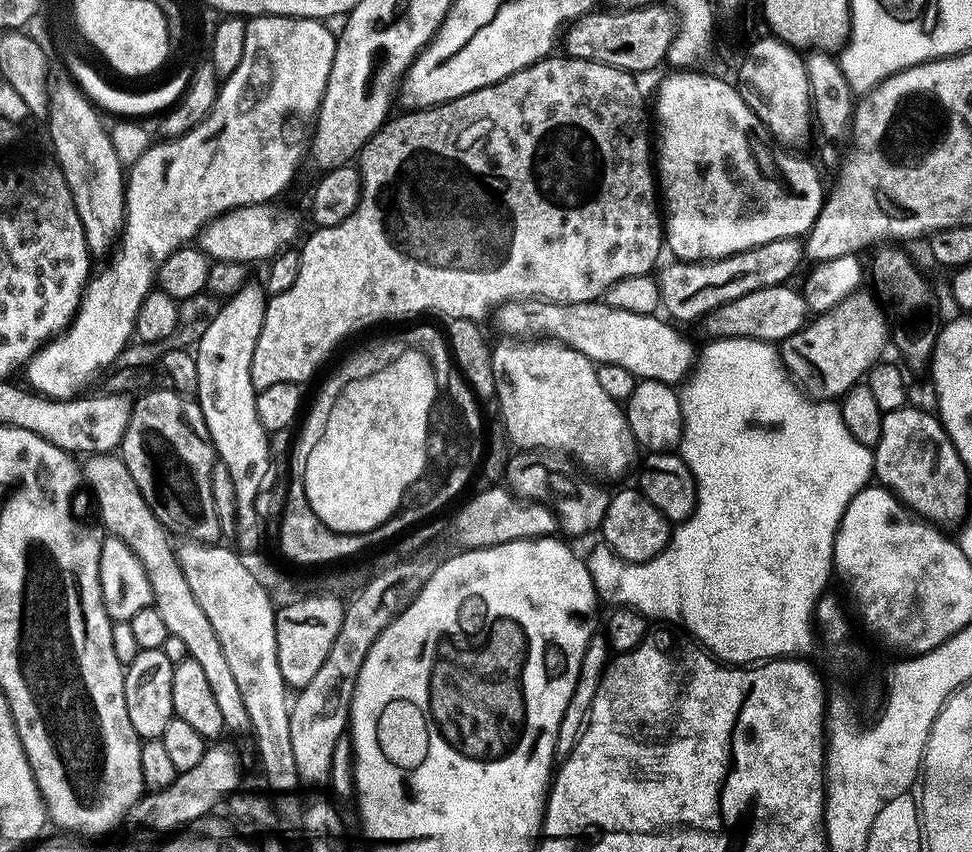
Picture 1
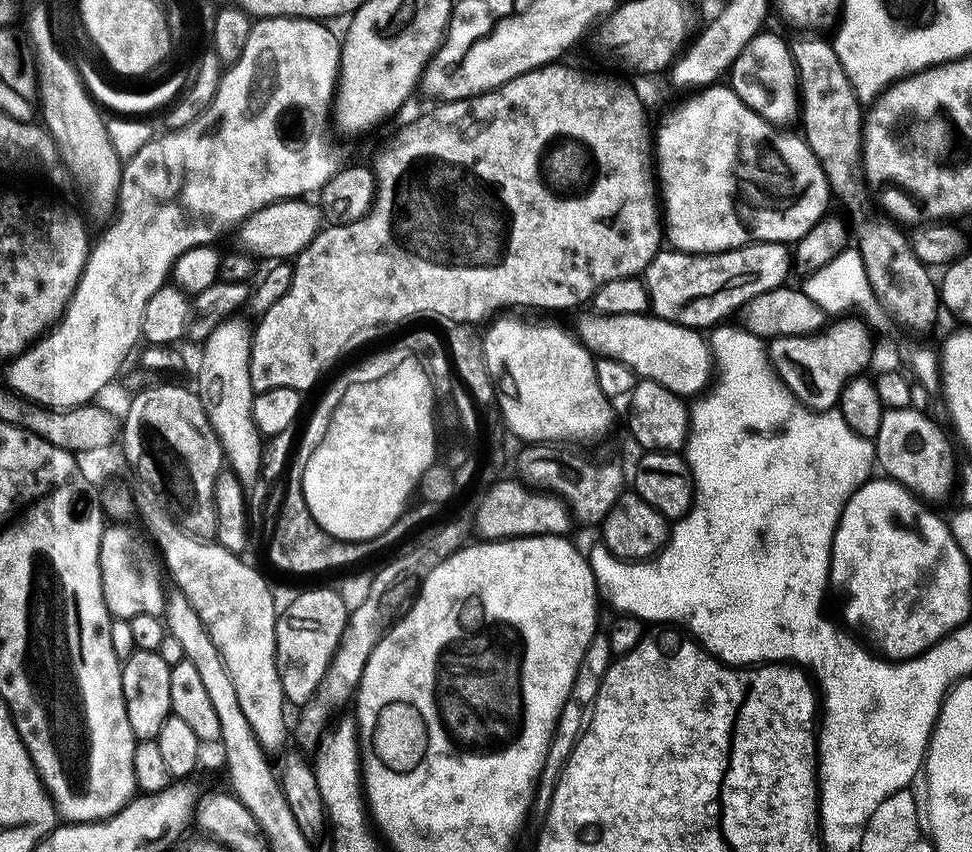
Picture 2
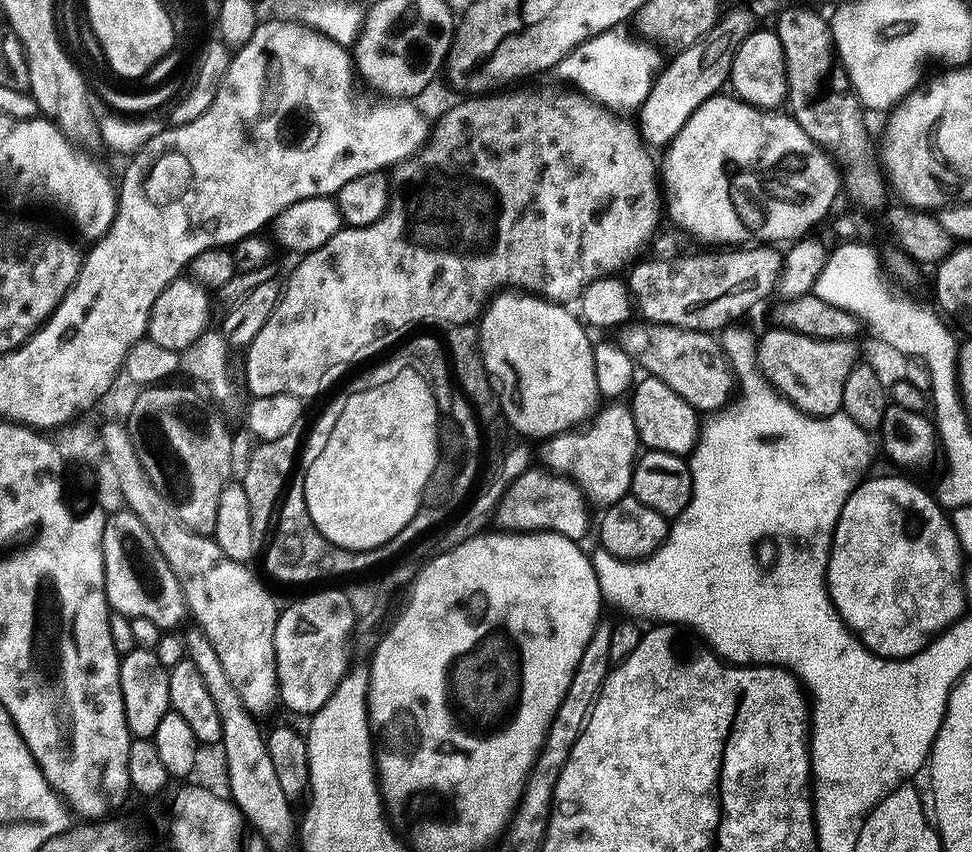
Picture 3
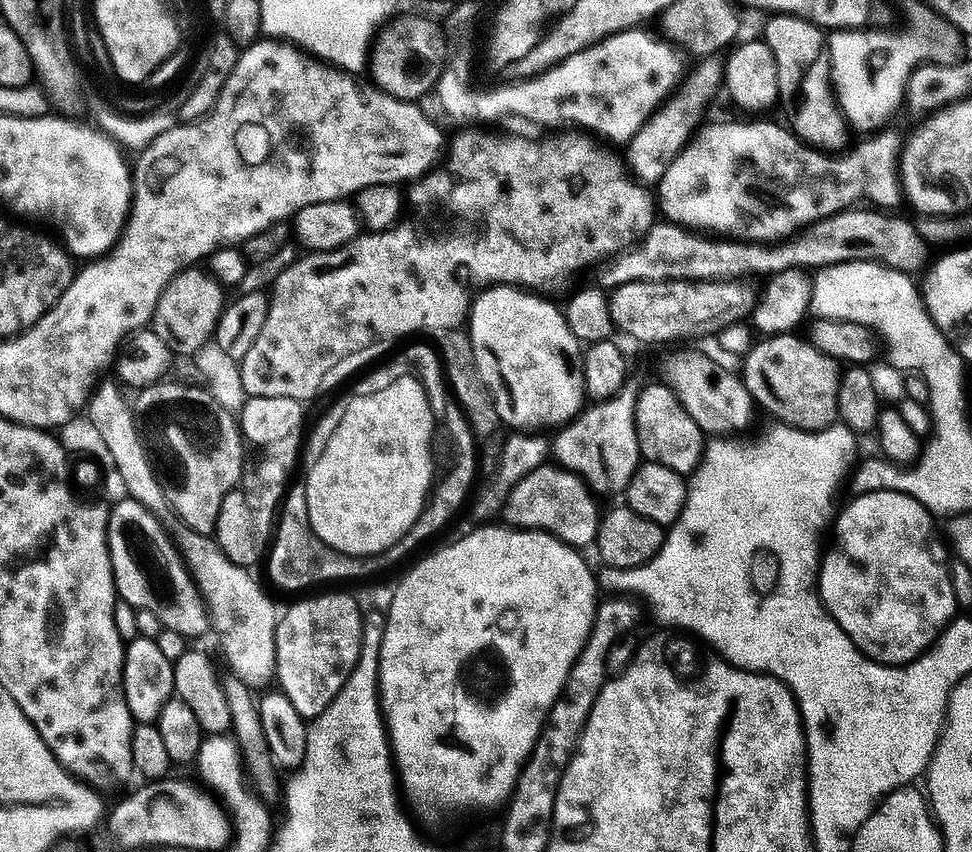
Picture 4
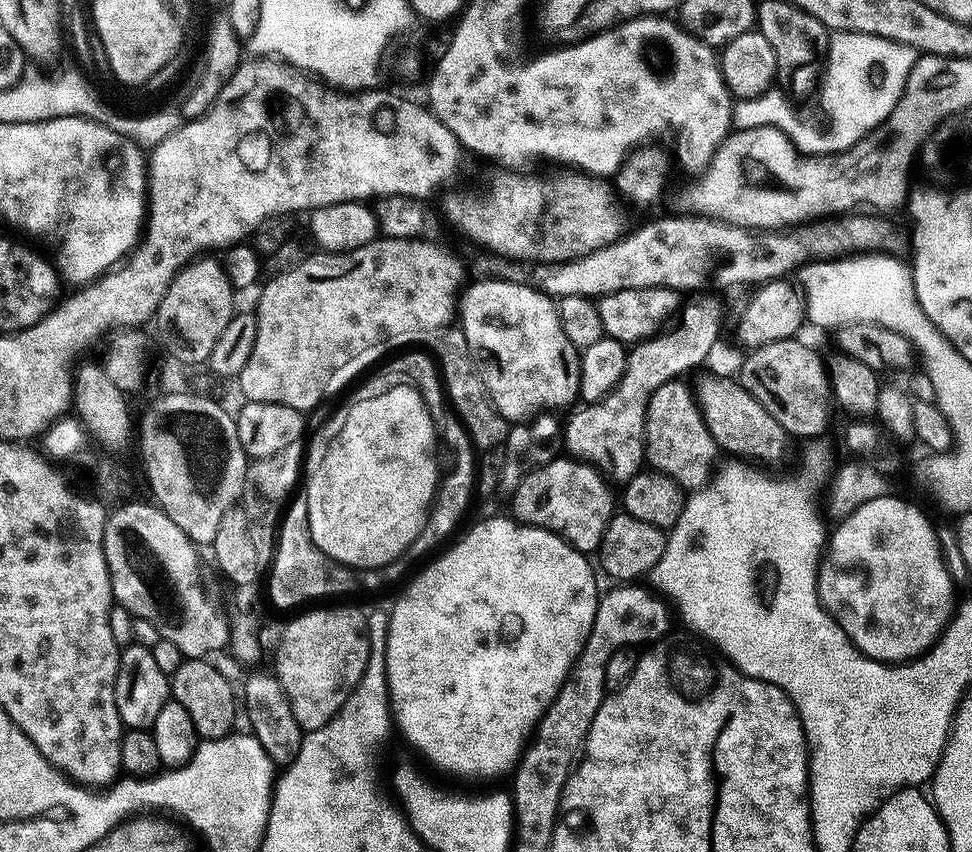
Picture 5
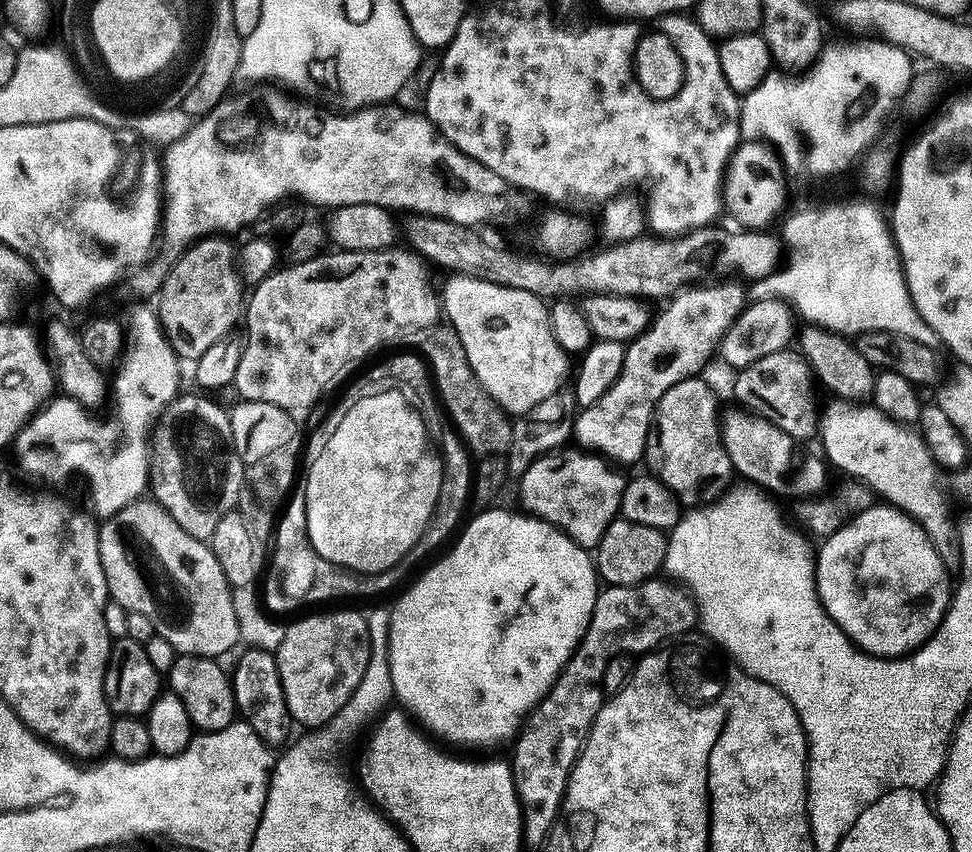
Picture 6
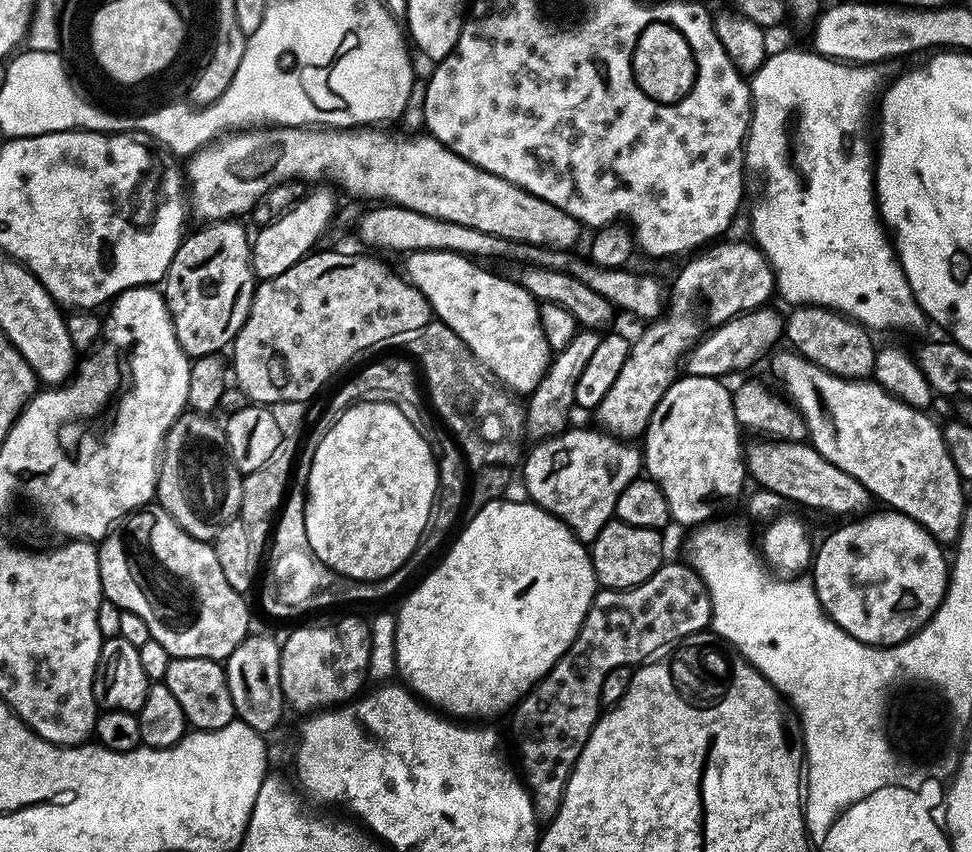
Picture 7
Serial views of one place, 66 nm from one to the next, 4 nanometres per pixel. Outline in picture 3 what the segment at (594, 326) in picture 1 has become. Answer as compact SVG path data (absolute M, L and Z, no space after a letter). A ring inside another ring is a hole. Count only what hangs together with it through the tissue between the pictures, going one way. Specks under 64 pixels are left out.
M661 327L659 330L652 330L656 332L644 332L640 336L640 360L638 356L638 364L640 364L645 369L643 370L649 376L657 376L662 382L666 382L666 386L670 386L670 390L674 390L674 394L678 394L682 399L689 404L690 407L695 408L697 413L704 414L704 412L715 413L717 410L715 408L720 408L728 400L728 395L732 392L732 372L733 369L730 367L729 361L725 359L719 351L711 352L712 344L710 341L709 333L706 332L691 332L690 330L682 328L670 328L670 327Z

